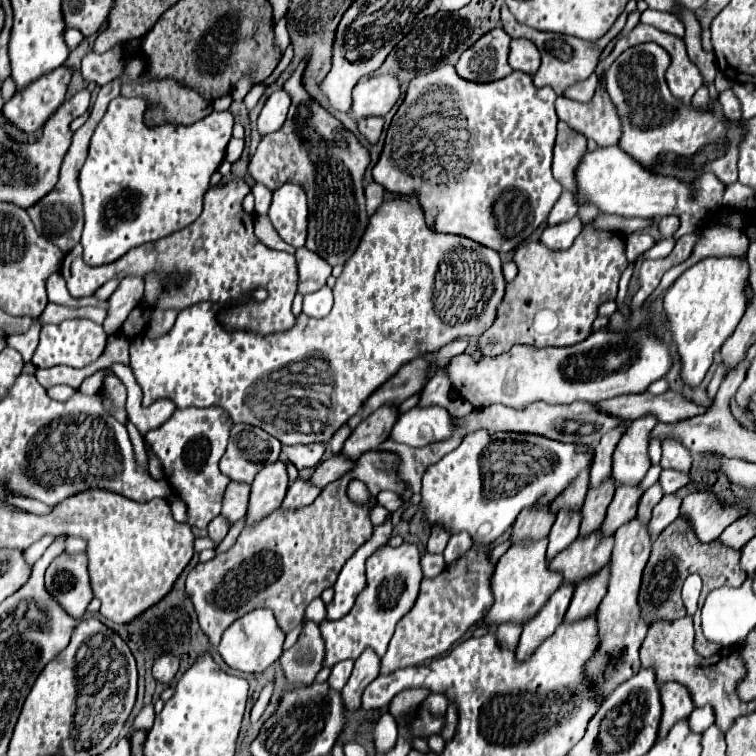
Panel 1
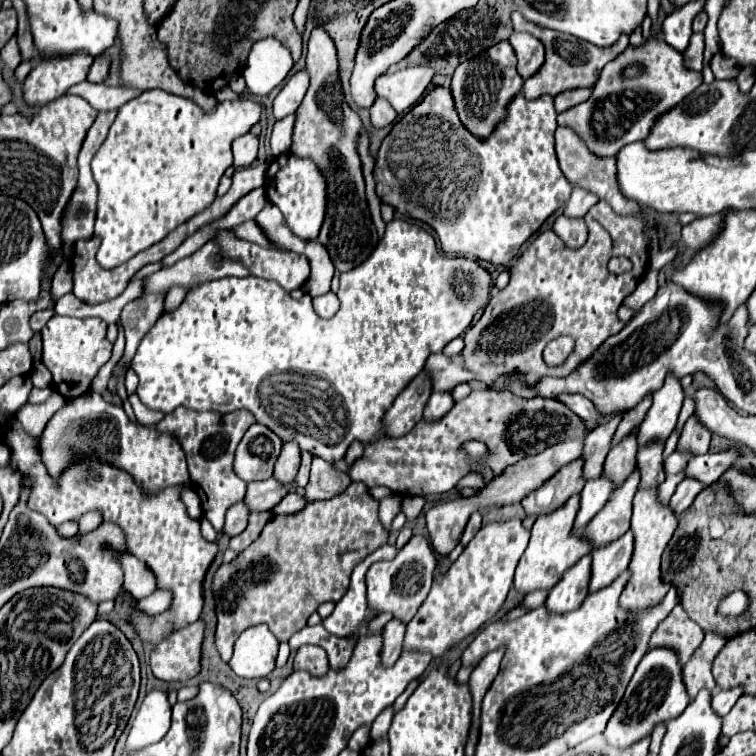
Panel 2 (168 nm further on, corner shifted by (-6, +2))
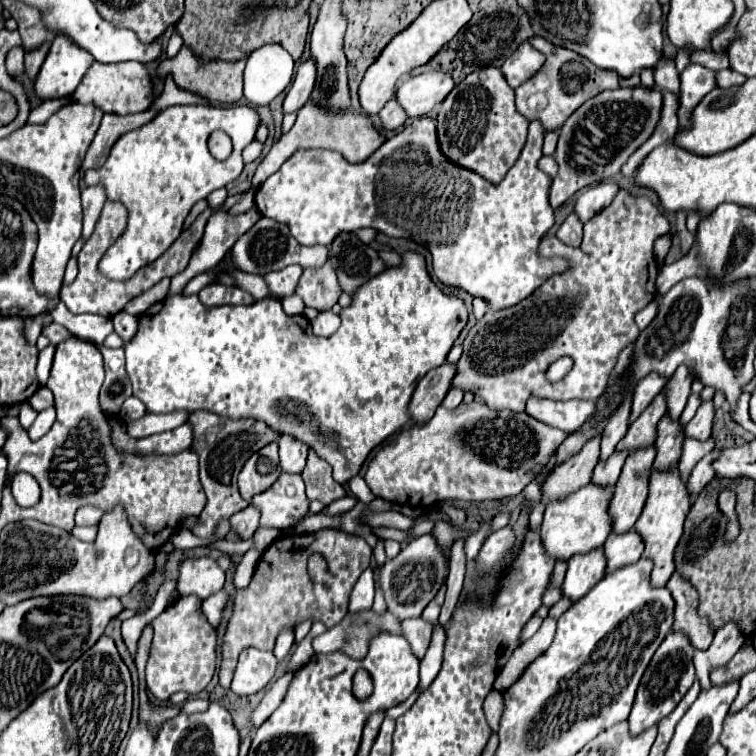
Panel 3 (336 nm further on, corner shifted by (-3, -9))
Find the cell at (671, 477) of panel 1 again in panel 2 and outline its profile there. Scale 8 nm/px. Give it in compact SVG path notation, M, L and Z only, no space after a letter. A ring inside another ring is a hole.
M730 448L724 452L706 452L702 456L694 456L686 468L686 476L696 476L696 480L702 480L706 486L714 484L728 468L736 464L740 456L738 448Z

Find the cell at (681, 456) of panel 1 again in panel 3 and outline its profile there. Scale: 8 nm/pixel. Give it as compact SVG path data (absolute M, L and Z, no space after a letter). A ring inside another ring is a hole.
M711 401L699 405L695 417L685 427L685 437L697 439L697 441L707 441L709 435L711 435L713 415L715 415L715 411L713 411L713 403Z

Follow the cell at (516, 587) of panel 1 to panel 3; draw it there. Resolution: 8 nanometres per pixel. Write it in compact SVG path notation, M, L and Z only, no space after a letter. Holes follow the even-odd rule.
M585 485L573 495L569 495L563 501L553 501L547 505L545 515L543 515L543 525L541 525L541 543L545 547L545 553L551 559L557 561L567 561L573 555L585 555L593 549L599 549L601 543L605 543L607 535L611 533L611 519L607 513L607 505L611 499L613 491L605 491L603 487L597 485Z

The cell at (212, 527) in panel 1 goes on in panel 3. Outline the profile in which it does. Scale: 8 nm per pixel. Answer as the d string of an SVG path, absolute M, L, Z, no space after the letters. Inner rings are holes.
M249 505L243 511L237 511L235 515L231 515L229 523L235 535L239 535L241 539L251 539L255 529L259 527L259 511L253 505Z

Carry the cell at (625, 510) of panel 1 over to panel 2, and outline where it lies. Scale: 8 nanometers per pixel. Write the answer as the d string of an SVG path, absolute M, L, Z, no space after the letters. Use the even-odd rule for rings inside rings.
M654 440L650 444L640 446L638 452L638 468L642 474L640 480L640 488L652 488L652 486L660 486L664 482L664 440Z

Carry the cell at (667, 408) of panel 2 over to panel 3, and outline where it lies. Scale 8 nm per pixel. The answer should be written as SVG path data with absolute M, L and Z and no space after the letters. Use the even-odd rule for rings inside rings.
M685 365L677 367L677 371L667 379L665 401L667 401L669 419L679 419L679 415L683 413L687 397L691 393L691 383L693 383L693 377L689 375L689 369Z

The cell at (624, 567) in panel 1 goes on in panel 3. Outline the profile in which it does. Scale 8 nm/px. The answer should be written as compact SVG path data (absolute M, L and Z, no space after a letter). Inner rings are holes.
M671 469L671 471L657 471L651 473L649 479L649 495L645 501L645 507L641 511L641 517L635 523L635 531L641 535L643 543L645 543L645 551L643 557L653 561L653 571L651 571L651 587L665 587L669 577L675 571L673 565L673 551L679 543L679 537L683 533L683 521L685 515L691 507L691 501L687 497L687 489L679 479L679 471Z

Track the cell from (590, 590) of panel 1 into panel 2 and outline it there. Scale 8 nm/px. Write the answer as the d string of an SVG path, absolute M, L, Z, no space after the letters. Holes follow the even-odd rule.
M628 530L624 536L616 538L612 544L594 548L590 592L596 592L600 588L612 584L612 580L616 580L616 576L620 576L620 572L624 572L628 568L628 564L632 560L632 548L634 548L632 530Z

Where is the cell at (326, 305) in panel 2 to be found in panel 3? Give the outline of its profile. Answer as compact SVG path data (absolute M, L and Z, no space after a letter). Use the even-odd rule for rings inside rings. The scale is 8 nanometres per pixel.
M321 311L321 313L311 321L313 333L315 333L315 335L323 335L323 337L335 333L337 327L339 327L339 323L341 323L341 321L339 321L339 317L337 317L333 311Z

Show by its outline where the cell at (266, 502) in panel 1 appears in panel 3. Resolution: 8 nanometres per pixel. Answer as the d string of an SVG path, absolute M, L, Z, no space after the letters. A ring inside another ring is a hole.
M283 435L279 441L279 457L283 473L301 473L307 459L307 445Z

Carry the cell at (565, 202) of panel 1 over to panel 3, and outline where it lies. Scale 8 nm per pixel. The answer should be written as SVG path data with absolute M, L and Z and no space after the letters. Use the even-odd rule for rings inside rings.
M597 183L597 185L583 189L581 195L577 197L577 203L573 209L579 215L581 223L587 223L593 215L597 215L597 211L605 209L611 203L617 189L619 187L615 183Z

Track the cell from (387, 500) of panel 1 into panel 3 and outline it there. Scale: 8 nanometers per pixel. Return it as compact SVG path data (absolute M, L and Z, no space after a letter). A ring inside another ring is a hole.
M345 495L343 499L339 499L339 501L335 501L335 503L331 503L325 507L322 512L330 516L341 515L347 513L347 511L351 511L355 505L357 505L357 497Z

